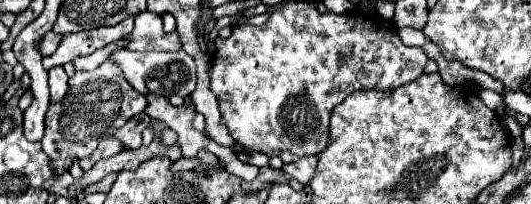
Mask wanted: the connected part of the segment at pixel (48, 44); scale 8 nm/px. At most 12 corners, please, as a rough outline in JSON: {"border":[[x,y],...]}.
{"border":[[54,31],[38,41],[38,51],[44,57],[56,51],[60,35]]}

